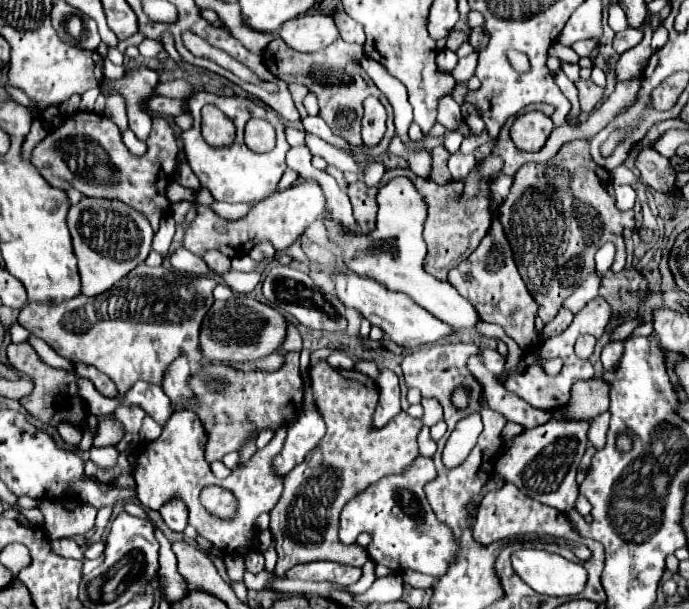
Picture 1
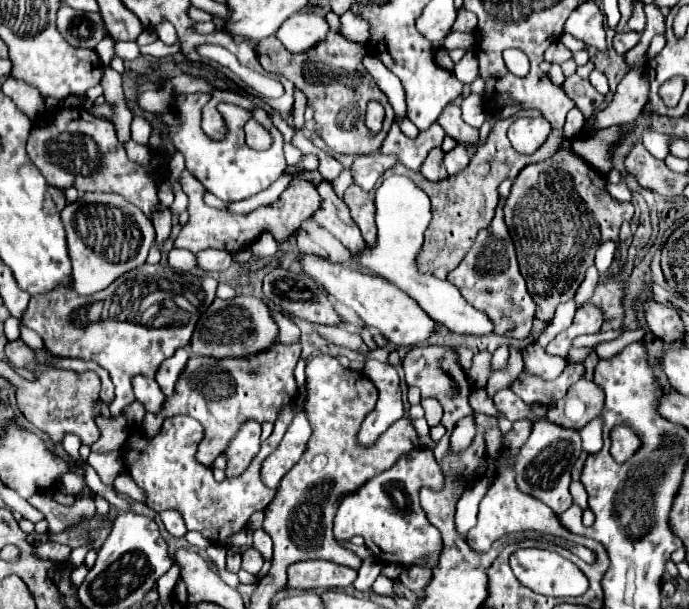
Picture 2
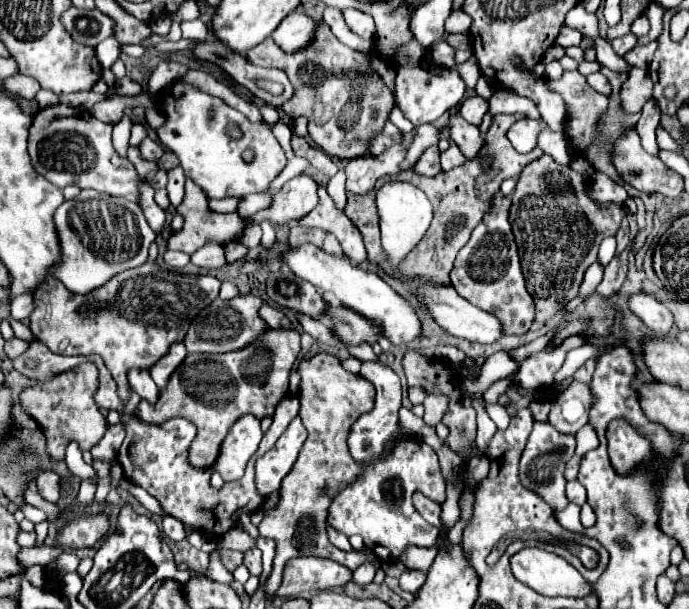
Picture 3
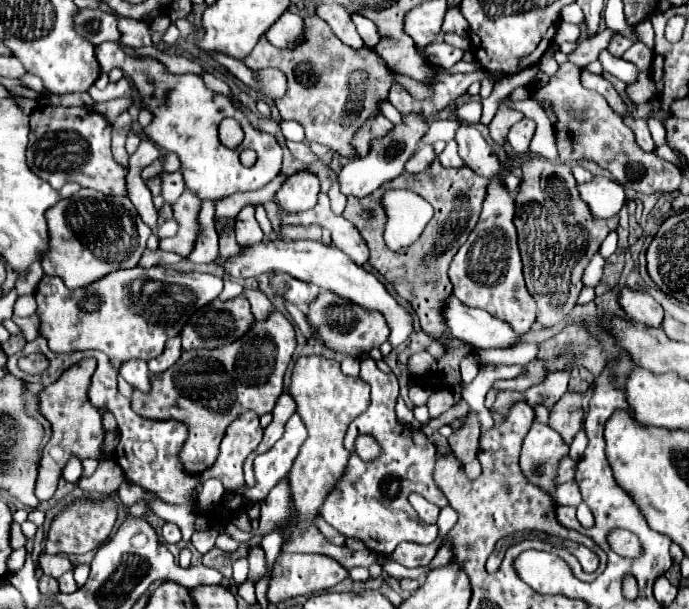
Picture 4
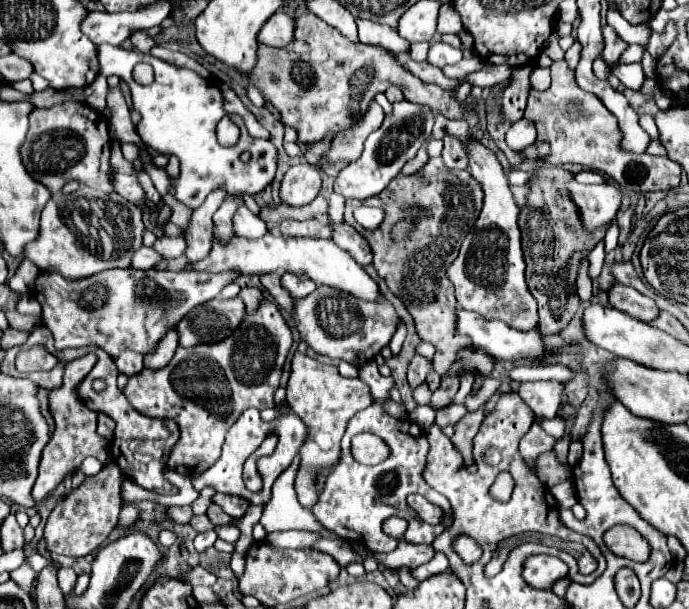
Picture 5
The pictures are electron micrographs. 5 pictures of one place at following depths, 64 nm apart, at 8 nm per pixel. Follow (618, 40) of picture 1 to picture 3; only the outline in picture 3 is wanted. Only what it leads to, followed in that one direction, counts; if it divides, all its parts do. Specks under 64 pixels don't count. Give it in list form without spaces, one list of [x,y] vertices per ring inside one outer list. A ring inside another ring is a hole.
[[[630,32],[628,36],[622,36],[622,38],[614,38],[612,40],[612,48],[614,48],[614,52],[618,54],[618,56],[624,56],[626,52],[630,52],[634,46],[636,46],[636,36]]]

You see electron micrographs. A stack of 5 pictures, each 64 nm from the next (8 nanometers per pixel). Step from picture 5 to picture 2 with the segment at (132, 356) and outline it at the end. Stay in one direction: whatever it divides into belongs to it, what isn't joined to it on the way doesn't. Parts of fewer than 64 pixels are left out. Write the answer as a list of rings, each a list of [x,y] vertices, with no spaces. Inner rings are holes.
[[[136,376],[136,378],[132,380],[132,386],[134,386],[134,396],[136,396],[136,400],[142,402],[142,406],[144,406],[148,412],[152,412],[152,414],[160,412],[160,408],[162,408],[162,404],[164,404],[166,396],[160,392],[160,386],[156,384],[156,380],[152,380],[152,378],[146,380],[144,376]]]

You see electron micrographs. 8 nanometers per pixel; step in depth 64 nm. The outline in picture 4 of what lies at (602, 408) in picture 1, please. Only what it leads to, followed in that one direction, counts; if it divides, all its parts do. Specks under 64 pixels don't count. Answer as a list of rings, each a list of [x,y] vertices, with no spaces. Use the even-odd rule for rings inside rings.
[[[568,390],[558,402],[556,406],[550,410],[550,420],[548,424],[562,434],[562,438],[566,442],[572,442],[574,434],[582,428],[584,422],[584,410],[582,410],[582,392],[576,390]]]

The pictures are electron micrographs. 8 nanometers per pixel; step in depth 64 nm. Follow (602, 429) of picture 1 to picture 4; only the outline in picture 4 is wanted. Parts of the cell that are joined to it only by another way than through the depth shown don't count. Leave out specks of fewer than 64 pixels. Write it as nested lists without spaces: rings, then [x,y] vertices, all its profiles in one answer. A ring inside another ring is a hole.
[[[580,430],[580,432],[574,436],[574,442],[572,442],[572,446],[570,446],[570,458],[580,460],[582,454],[584,454],[584,450],[586,450],[586,446],[588,446],[588,438],[586,438],[586,434]]]

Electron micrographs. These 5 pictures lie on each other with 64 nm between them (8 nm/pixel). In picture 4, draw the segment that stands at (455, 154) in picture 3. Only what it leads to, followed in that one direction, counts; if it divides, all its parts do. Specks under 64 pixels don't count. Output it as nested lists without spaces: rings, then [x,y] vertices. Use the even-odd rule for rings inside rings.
[[[450,140],[448,144],[446,144],[446,148],[444,148],[444,152],[438,156],[438,160],[440,160],[440,164],[444,166],[444,168],[454,168],[454,166],[462,166],[464,162],[460,160],[460,154],[458,154],[458,148],[456,148],[456,142],[454,140]]]

